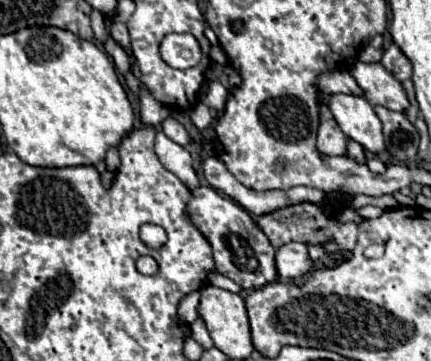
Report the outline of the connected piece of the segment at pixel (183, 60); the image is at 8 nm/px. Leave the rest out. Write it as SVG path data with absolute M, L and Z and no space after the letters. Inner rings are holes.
M166 34L160 42L160 56L172 68L190 68L200 62L200 46L192 34Z

